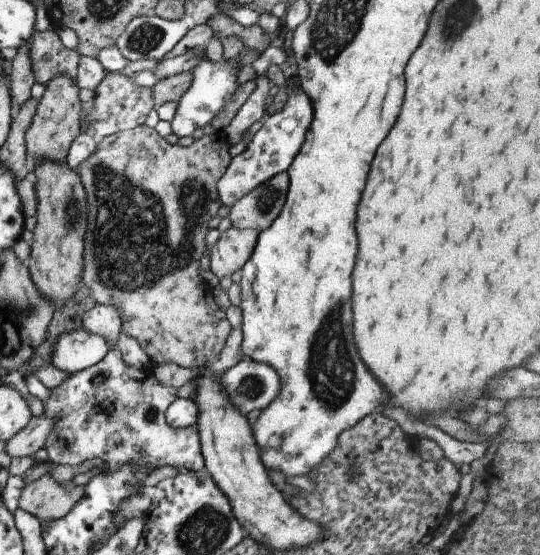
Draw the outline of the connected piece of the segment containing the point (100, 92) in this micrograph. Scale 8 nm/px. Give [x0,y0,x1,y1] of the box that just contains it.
[84,72,154,143]

